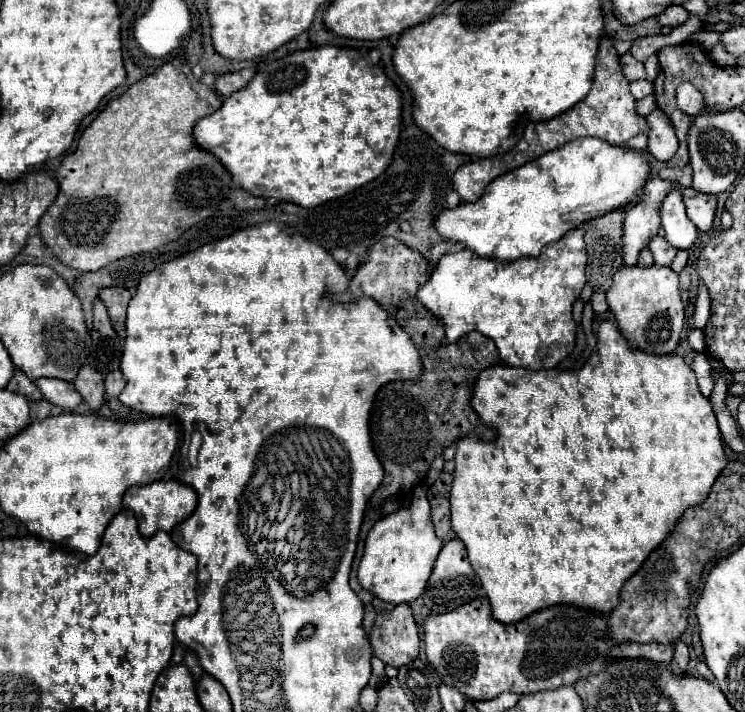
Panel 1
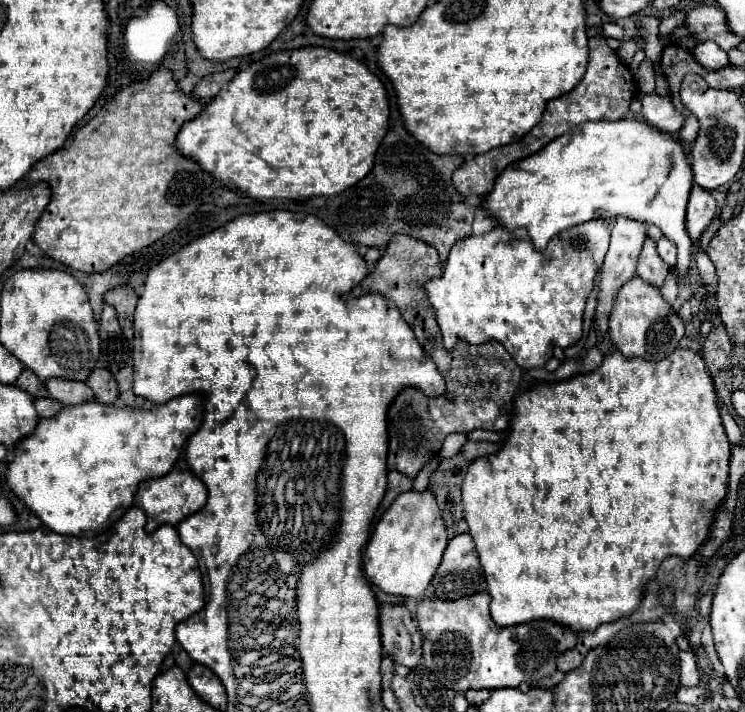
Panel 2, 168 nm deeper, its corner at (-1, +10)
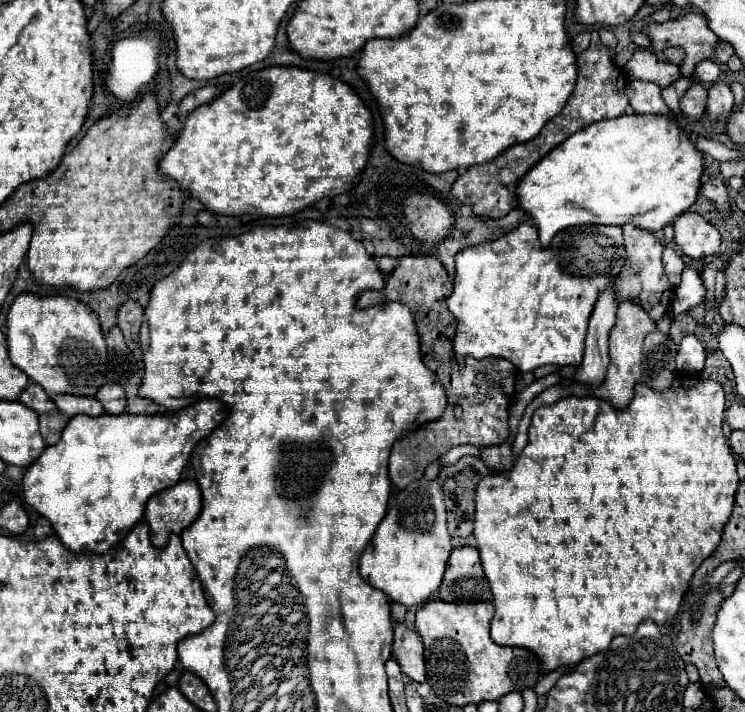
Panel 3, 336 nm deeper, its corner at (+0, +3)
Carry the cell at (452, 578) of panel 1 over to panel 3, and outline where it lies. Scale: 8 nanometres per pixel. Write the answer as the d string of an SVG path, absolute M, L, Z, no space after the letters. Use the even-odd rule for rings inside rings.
M456 547L448 559L446 575L440 585L440 599L450 603L492 601L488 579L484 577L478 549Z

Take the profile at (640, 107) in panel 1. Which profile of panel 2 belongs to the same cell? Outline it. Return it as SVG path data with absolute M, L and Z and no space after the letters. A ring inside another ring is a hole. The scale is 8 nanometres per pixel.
M647 58L639 64L635 76L643 92L655 92L655 72L653 72L653 64Z

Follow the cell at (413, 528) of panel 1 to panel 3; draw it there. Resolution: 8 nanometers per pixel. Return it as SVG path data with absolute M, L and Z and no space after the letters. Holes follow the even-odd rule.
M418 479L394 497L386 517L360 557L360 575L366 583L384 591L390 601L416 607L440 587L450 553L452 541L446 529L442 485L438 481Z

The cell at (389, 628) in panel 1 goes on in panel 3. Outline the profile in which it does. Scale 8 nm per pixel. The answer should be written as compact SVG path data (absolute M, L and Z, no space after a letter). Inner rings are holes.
M404 623L394 625L394 643L392 643L392 657L402 667L402 673L412 681L424 681L424 649L422 639L416 631L408 629Z

